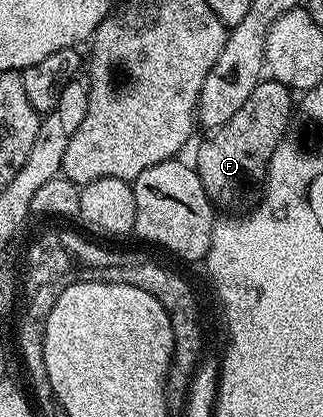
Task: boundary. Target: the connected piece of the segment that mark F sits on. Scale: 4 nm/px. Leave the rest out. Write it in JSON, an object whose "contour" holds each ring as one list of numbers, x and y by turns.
{"contour":[[263,79,252,95,248,95,244,107,240,107,240,111,236,111,228,123,213,130,199,143,198,158,193,158,192,164,200,175,200,183,204,183,204,191,219,210,246,211,255,204,256,190,265,182,272,151,276,151,276,147,287,136,290,112,296,109,296,97,294,101,293,96,295,94,289,85]]}

